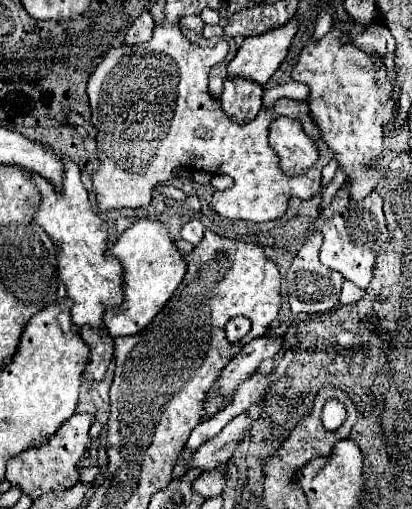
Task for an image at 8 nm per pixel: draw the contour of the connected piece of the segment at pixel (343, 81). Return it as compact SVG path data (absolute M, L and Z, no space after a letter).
M333 29L317 43L309 39L291 73L291 79L311 87L309 107L315 117L315 125L319 127L323 141L327 141L333 151L333 157L349 173L351 201L359 201L383 179L377 169L371 169L365 163L371 163L383 151L383 125L391 121L395 107L389 95L393 91L393 79L387 75L383 65L375 63L377 57L367 55L355 45L341 43L341 35L343 31Z

